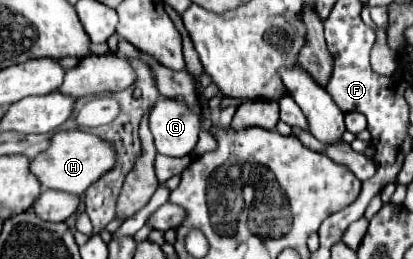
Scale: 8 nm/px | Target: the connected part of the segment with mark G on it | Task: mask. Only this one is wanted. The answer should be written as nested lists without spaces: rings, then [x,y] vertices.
[[[163,97],[155,103],[149,115],[149,127],[155,137],[157,153],[169,155],[169,157],[183,157],[183,155],[191,155],[197,143],[197,135],[201,131],[201,121],[199,121],[199,115],[195,115],[195,111],[187,107],[187,103],[179,103],[179,99]]]

